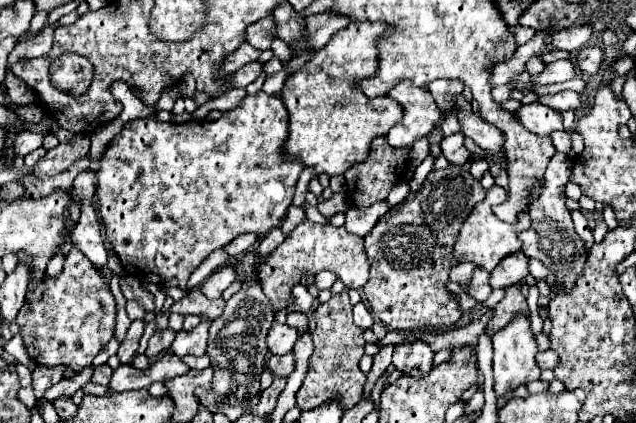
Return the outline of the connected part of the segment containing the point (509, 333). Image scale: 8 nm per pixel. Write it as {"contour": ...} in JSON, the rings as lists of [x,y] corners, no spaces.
{"contour":[[[518,314],[506,328],[498,330],[492,336],[492,342],[494,342],[494,362],[492,362],[492,368],[494,368],[494,392],[496,392],[498,398],[502,398],[506,394],[512,394],[518,386],[540,380],[540,368],[538,368],[538,364],[534,360],[538,348],[536,348],[536,340],[534,340],[534,336],[530,332],[530,320],[524,314]]]}

